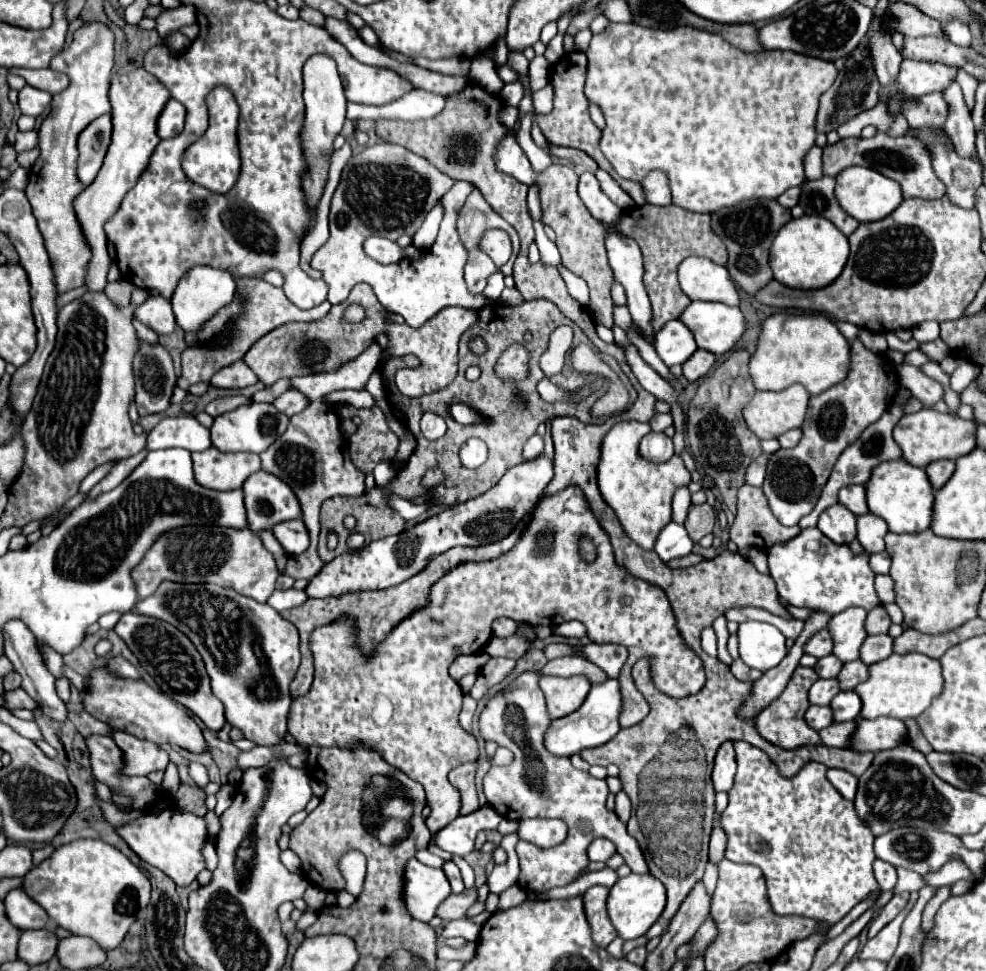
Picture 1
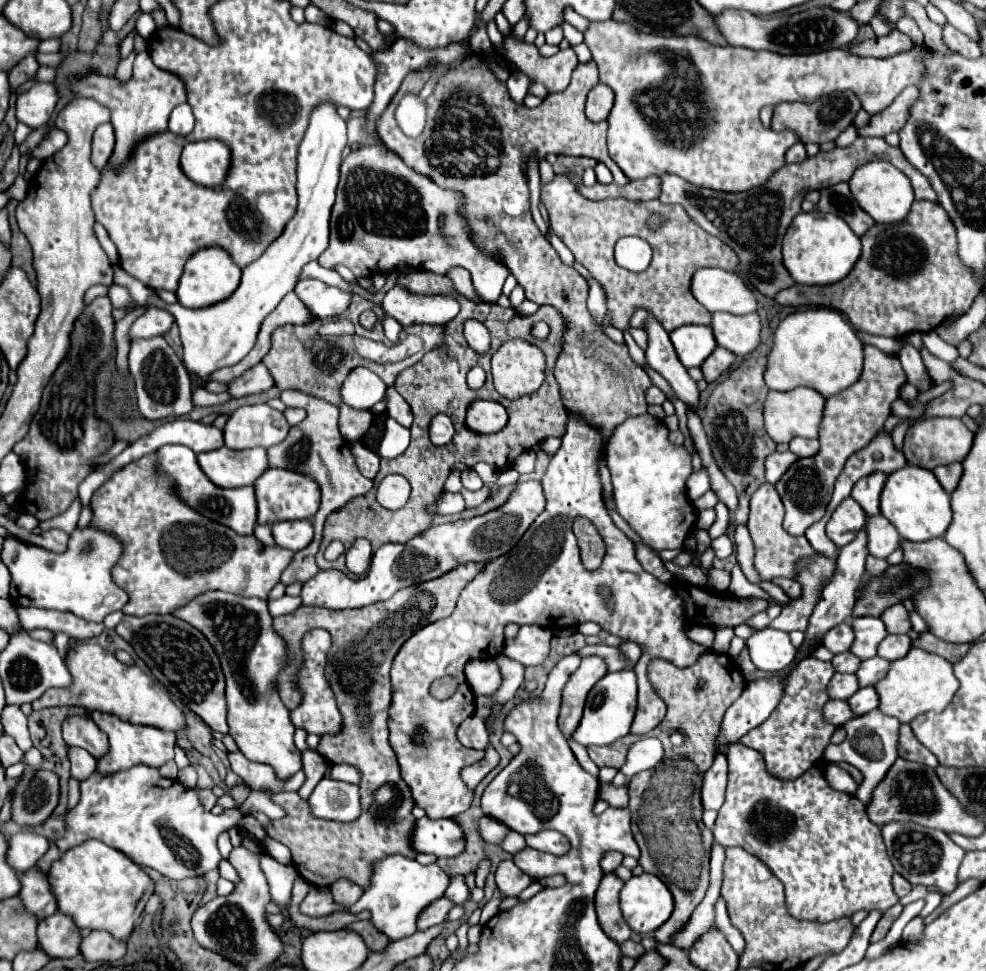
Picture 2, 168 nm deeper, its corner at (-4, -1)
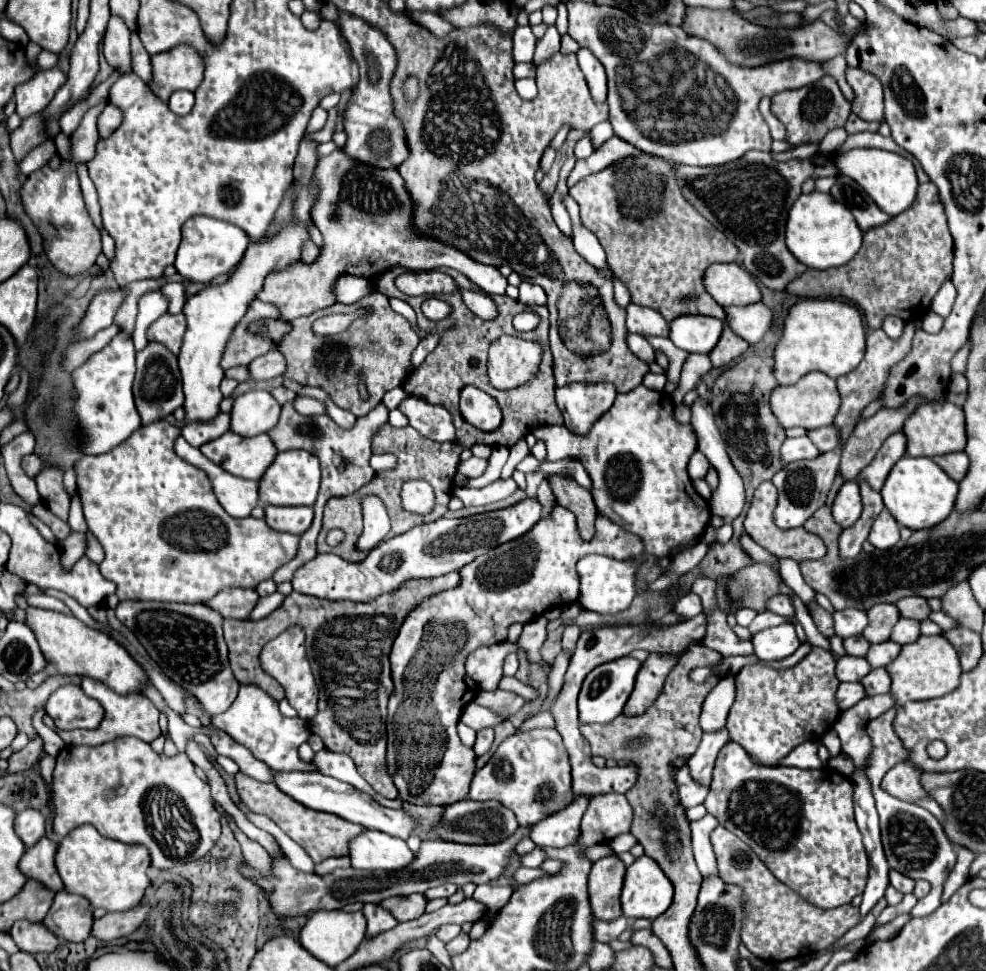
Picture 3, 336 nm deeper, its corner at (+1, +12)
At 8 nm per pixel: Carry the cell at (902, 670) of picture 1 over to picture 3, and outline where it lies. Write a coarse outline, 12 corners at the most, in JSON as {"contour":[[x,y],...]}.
{"contour":[[940,635],[904,645],[886,665],[898,707],[942,697],[962,675]]}

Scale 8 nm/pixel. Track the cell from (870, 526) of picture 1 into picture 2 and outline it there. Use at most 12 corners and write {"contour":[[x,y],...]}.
{"contour":[[885,516],[867,518],[869,554],[887,558],[901,536]]}

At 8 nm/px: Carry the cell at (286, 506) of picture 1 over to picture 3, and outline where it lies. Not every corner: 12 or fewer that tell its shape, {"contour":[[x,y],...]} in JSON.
{"contour":[[278,453],[260,479],[262,505],[312,505],[320,463]]}

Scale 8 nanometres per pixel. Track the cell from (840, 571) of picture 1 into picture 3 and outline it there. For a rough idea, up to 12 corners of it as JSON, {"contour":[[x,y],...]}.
{"contour":[[758,613],[750,623],[750,633],[766,627],[790,623],[786,617],[770,613]]}

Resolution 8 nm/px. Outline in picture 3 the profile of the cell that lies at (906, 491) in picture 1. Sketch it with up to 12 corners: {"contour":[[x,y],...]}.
{"contour":[[904,455],[880,491],[912,531],[946,519],[958,483],[932,459]]}

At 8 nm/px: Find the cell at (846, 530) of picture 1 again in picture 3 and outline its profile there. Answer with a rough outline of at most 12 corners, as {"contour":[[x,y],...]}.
{"contour":[[846,481],[834,503],[832,517],[850,527],[862,513],[856,481]]}

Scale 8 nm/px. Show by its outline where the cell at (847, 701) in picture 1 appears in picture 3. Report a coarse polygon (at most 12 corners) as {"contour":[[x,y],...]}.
{"contour":[[872,669],[860,683],[866,695],[888,693],[886,669]]}

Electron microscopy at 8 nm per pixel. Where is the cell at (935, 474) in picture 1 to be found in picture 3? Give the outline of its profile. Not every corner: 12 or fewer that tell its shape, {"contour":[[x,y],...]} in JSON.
{"contour":[[964,451],[934,457],[950,475],[960,481],[968,471]]}

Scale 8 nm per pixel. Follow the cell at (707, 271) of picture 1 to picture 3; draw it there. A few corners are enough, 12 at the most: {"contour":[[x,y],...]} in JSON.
{"contour":[[714,263],[704,289],[716,303],[760,301],[754,277],[738,263]]}

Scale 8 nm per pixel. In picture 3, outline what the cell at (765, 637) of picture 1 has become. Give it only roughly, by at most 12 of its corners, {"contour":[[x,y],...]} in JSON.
{"contour":[[784,623],[752,635],[754,653],[774,661],[800,647],[794,625]]}

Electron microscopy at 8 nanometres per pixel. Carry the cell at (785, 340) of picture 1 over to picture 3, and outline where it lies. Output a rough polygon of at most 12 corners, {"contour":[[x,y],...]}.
{"contour":[[800,299],[774,349],[774,377],[838,379],[864,357],[856,307]]}

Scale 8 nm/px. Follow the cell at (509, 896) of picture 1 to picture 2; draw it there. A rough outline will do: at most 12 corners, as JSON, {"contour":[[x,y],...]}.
{"contour":[[513,860],[499,864],[495,872],[499,890],[519,896],[533,882]]}

